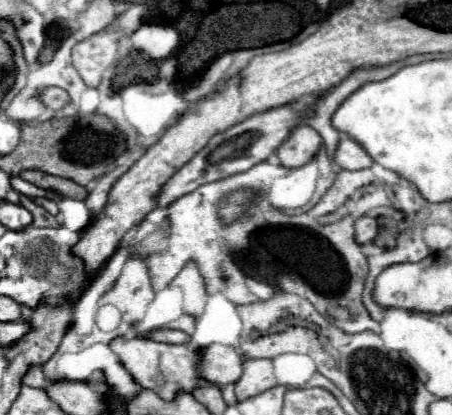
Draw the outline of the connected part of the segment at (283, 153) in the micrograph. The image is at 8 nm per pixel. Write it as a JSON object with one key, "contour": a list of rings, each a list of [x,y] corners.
{"contour":[[[299,123],[291,129],[289,137],[277,147],[277,157],[283,167],[301,167],[315,157],[319,147],[319,133],[315,133],[315,129],[311,129],[309,125]]]}

